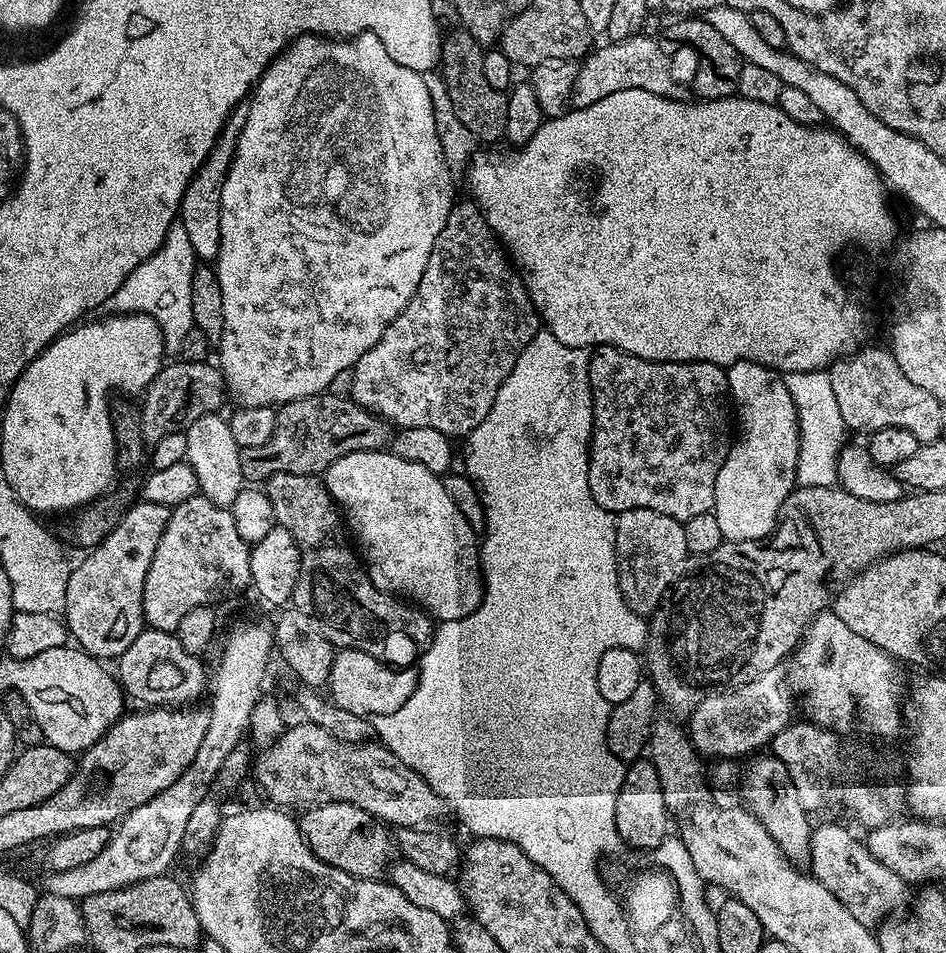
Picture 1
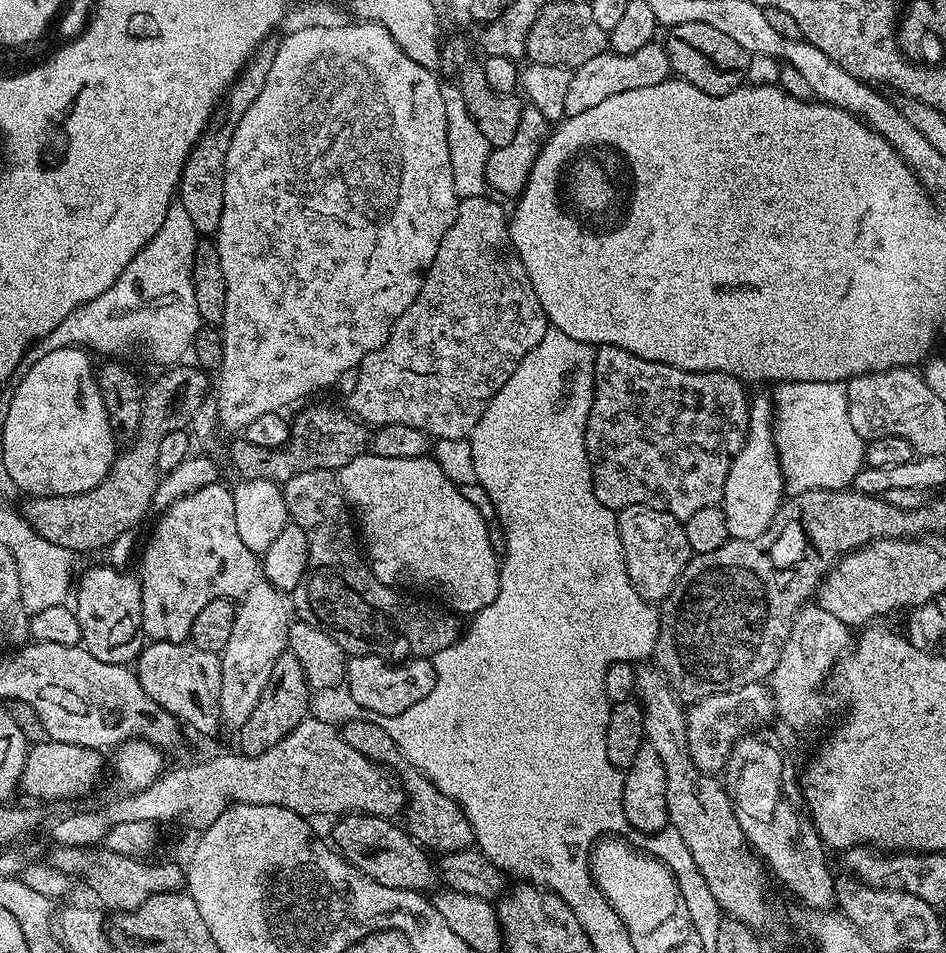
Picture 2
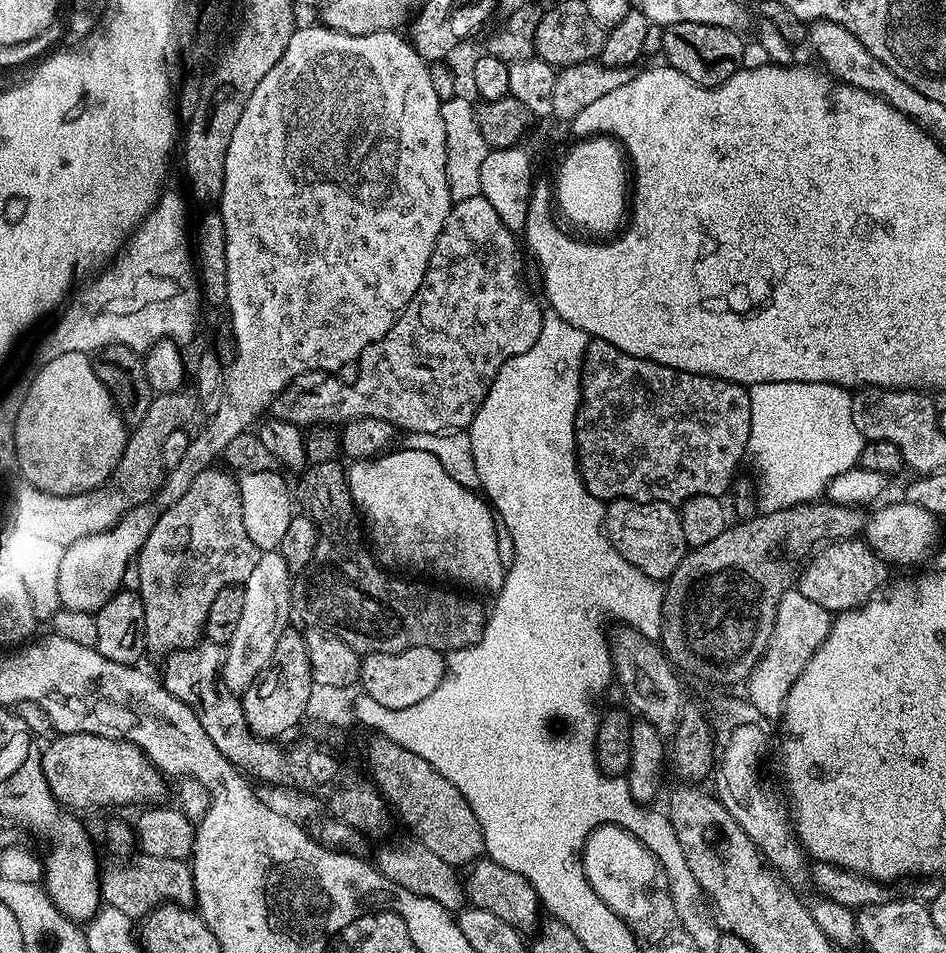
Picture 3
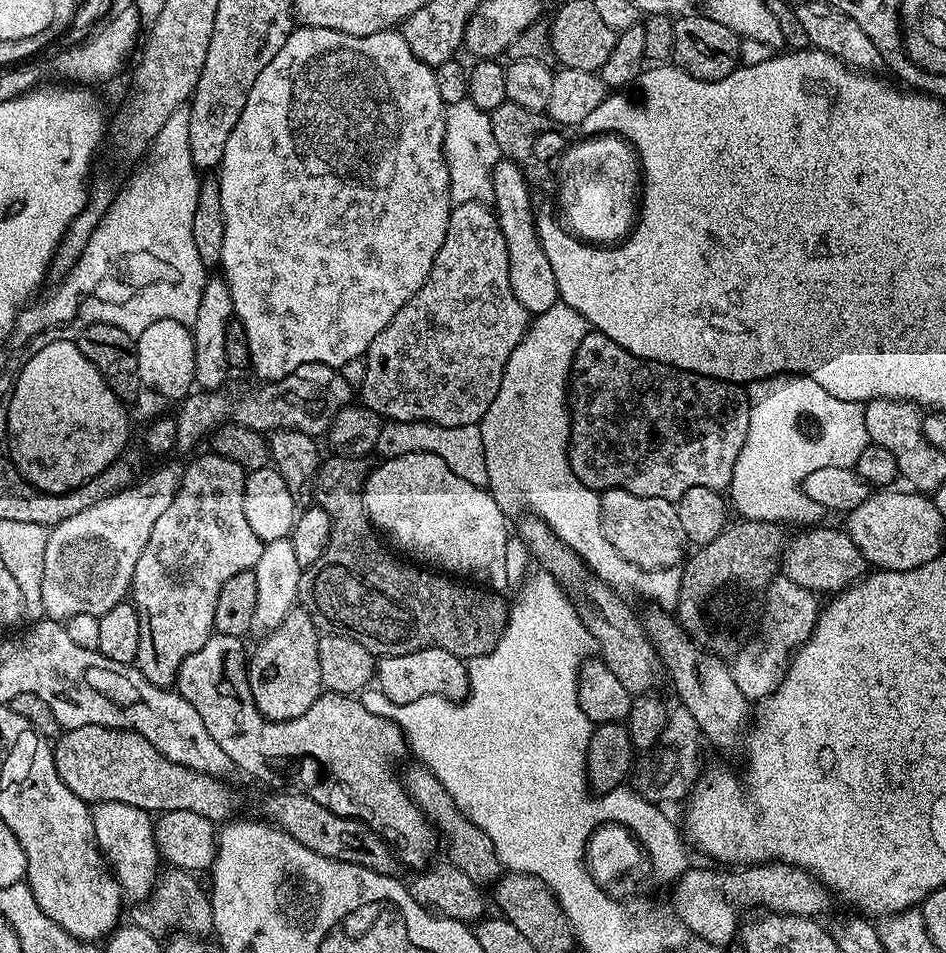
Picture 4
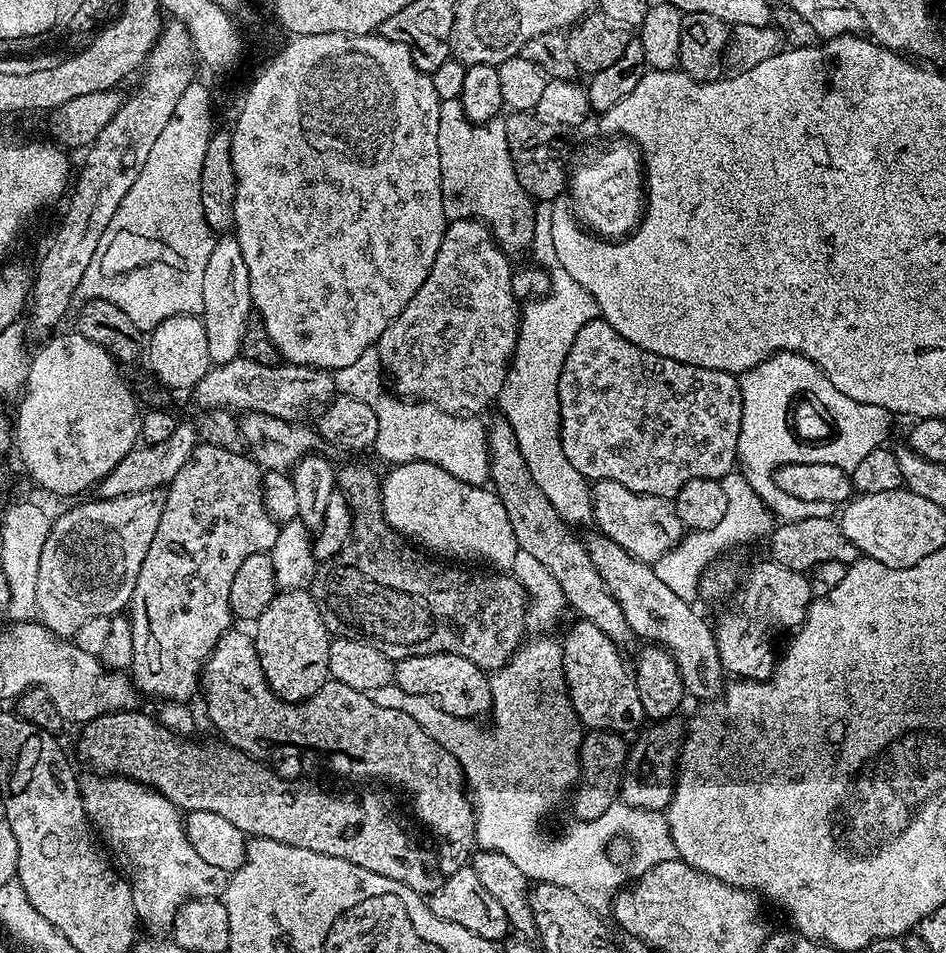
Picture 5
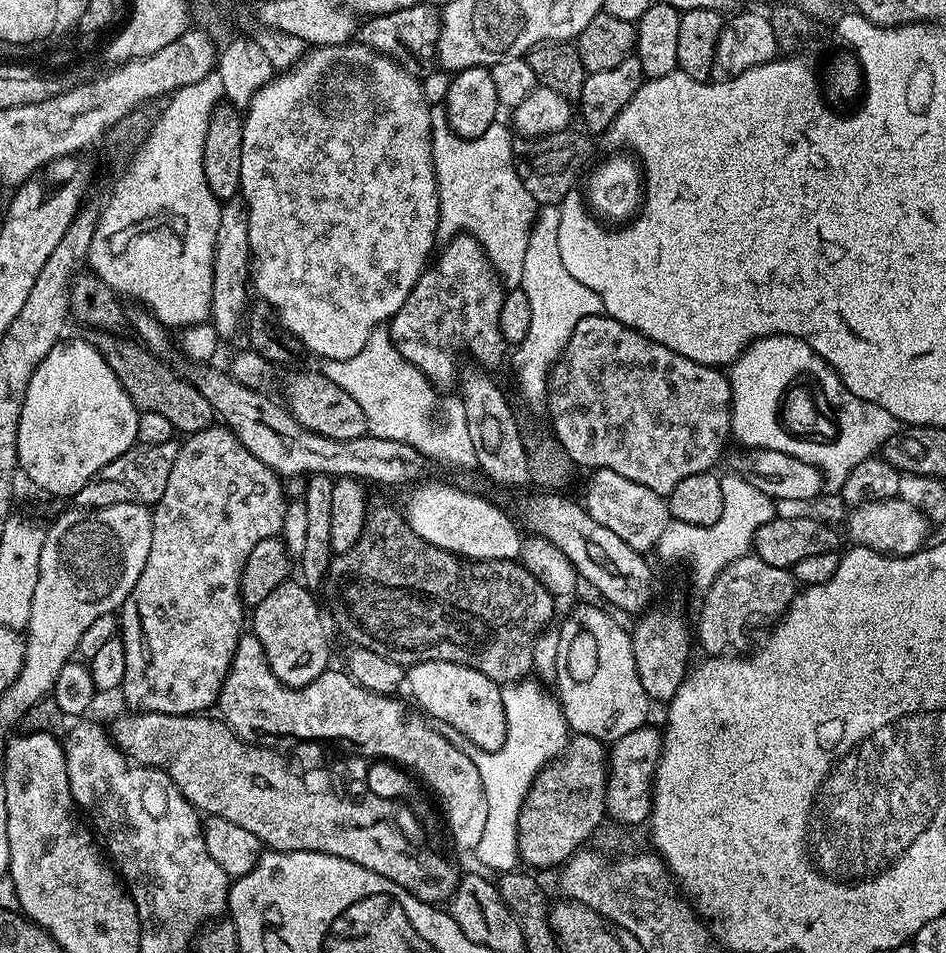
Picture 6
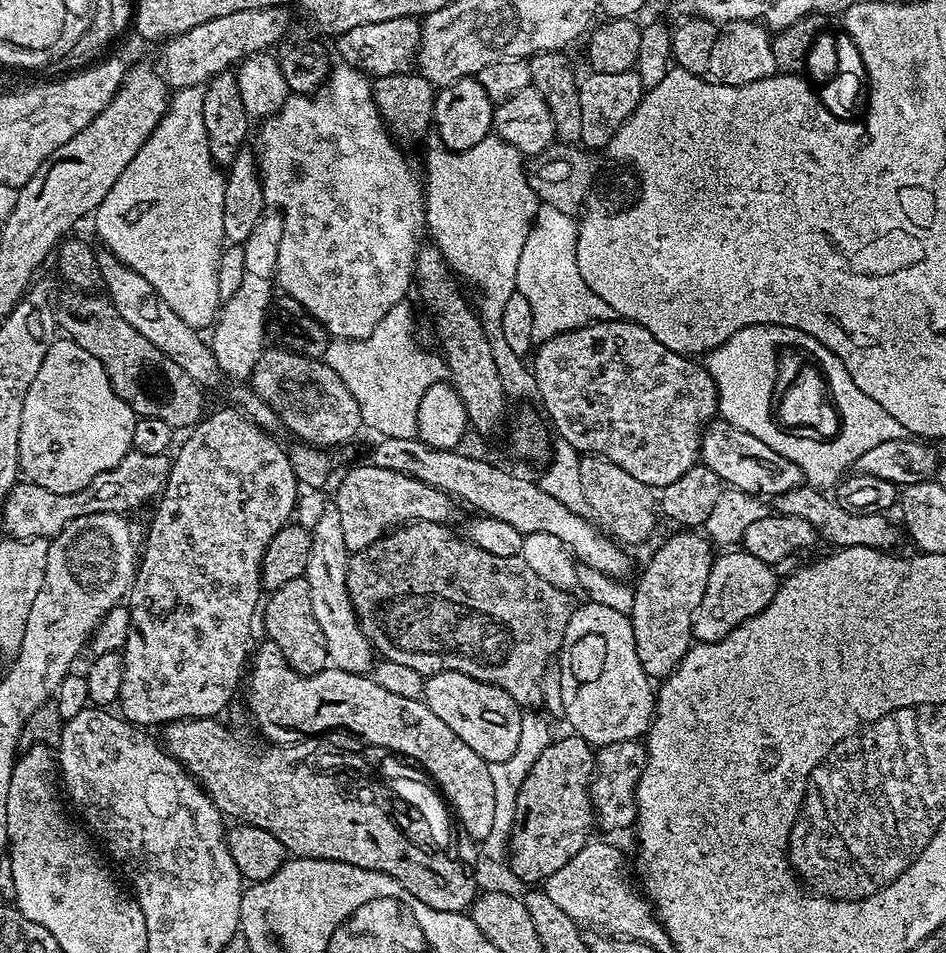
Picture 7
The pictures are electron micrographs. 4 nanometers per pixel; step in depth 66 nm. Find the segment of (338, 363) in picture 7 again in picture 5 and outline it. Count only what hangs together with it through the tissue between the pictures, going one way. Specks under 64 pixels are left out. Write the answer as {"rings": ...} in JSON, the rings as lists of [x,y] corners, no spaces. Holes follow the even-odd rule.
{"rings":[[[369,350],[364,352],[350,366],[342,366],[335,369],[334,388],[337,393],[353,396],[362,402],[366,402],[374,410],[378,418],[378,438],[374,445],[374,452],[377,452],[384,460],[389,460],[389,465],[409,464],[411,460],[421,460],[430,462],[434,466],[442,466],[446,474],[458,478],[467,484],[484,486],[489,483],[488,468],[488,441],[483,431],[479,432],[476,428],[468,428],[469,421],[462,416],[452,416],[449,412],[438,410],[432,404],[423,402],[413,402],[408,398],[397,398],[395,395],[384,393],[384,388],[380,385],[382,380],[382,356],[379,351]]]}

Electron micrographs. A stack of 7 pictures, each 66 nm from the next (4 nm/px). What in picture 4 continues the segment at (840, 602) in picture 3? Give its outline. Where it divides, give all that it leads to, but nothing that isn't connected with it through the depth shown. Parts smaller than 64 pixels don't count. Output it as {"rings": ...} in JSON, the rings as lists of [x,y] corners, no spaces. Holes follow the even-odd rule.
{"rings":[[[808,528],[789,539],[782,553],[782,572],[806,590],[835,594],[855,584],[866,572],[866,563],[848,533],[836,528]]]}

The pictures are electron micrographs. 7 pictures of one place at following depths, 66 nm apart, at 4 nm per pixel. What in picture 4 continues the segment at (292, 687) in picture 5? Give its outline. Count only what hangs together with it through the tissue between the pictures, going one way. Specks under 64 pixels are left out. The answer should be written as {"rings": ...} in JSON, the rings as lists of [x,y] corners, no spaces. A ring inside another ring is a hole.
{"rings":[[[294,606],[282,622],[273,627],[253,656],[249,657],[248,680],[255,704],[268,720],[300,717],[321,695],[323,684],[318,663],[320,632],[315,619],[304,608]]]}

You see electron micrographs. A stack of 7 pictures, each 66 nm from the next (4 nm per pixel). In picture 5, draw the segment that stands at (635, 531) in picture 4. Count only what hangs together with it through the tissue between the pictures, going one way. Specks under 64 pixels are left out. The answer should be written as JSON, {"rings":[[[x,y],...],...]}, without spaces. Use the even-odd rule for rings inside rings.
{"rings":[[[597,480],[591,485],[592,520],[599,531],[621,544],[631,556],[653,565],[667,551],[675,547],[684,536],[684,523],[678,518],[676,505],[663,496],[651,496],[634,490],[626,490],[622,482]]]}

